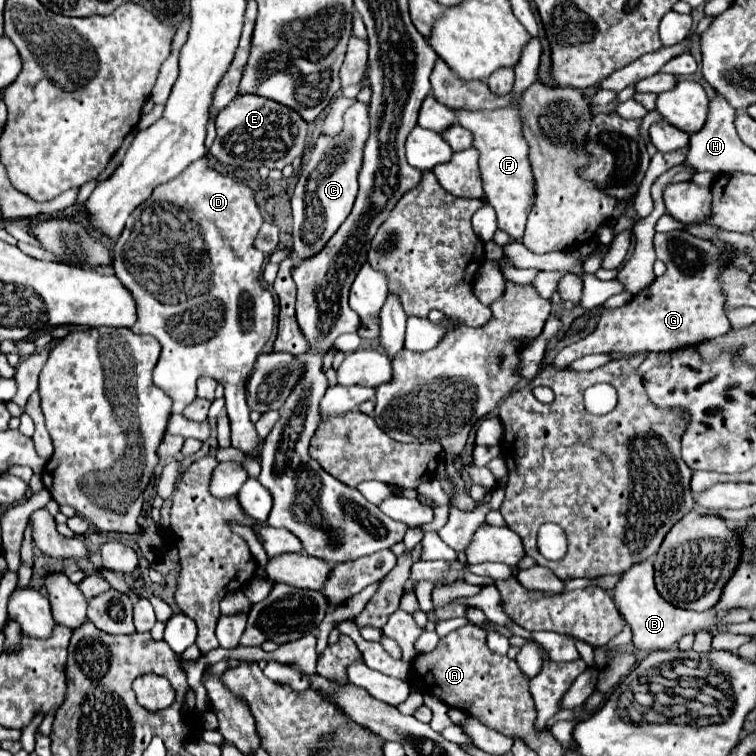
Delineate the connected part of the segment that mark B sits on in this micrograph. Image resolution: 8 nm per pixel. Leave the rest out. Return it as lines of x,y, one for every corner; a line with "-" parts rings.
647,559
643,563
635,563
635,567
629,567
625,573
621,573
617,585
609,593
611,593
611,599
617,607
617,611
621,613
621,617
627,621
627,625
633,631
633,649
635,651
673,649
677,645
677,641
687,633
705,631
705,629
709,629
713,625
721,625
721,623
743,623
743,621
751,619
751,613
747,609
737,609
737,611
731,611
731,615
727,615
725,619
715,619
715,615
711,611
697,613
697,611
687,611
687,609
667,603
665,599
661,599
659,591
655,589
651,559

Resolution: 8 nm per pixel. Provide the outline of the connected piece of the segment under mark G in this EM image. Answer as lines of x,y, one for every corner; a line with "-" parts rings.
685,231
655,233
655,253
667,265
665,275
657,277
645,291
635,295
625,307
605,311
595,331
567,347
563,347
551,367
565,369
571,361
591,353
643,353
643,351
671,351
683,345
695,345
701,341
725,335
731,329
727,315
723,313
725,295
719,287
719,271
723,271
719,247
715,243
693,237

